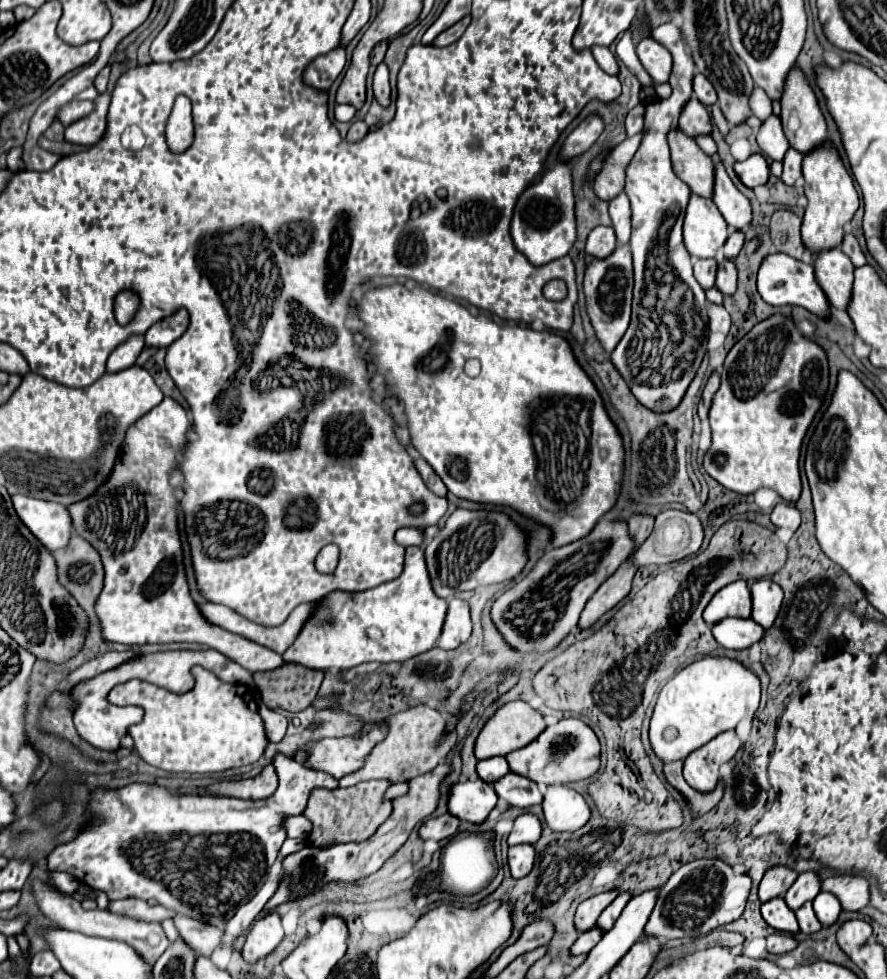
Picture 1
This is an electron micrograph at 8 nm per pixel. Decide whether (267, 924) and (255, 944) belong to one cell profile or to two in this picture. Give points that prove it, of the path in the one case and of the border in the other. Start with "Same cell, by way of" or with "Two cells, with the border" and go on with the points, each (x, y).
Same cell, by way of (257, 934)

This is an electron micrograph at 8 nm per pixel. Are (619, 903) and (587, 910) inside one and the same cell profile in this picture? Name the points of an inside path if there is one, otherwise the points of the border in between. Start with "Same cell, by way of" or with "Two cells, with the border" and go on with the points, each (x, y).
Two cells, with the border (596, 926), (602, 911), (619, 894)

